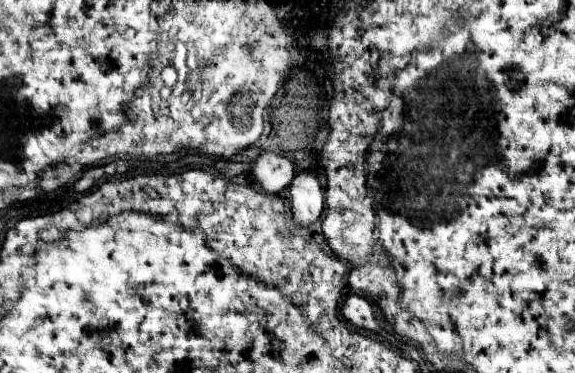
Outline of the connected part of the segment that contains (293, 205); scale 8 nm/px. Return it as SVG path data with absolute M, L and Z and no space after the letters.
M302 171L290 185L290 211L296 227L310 227L322 215L324 193L314 171Z

